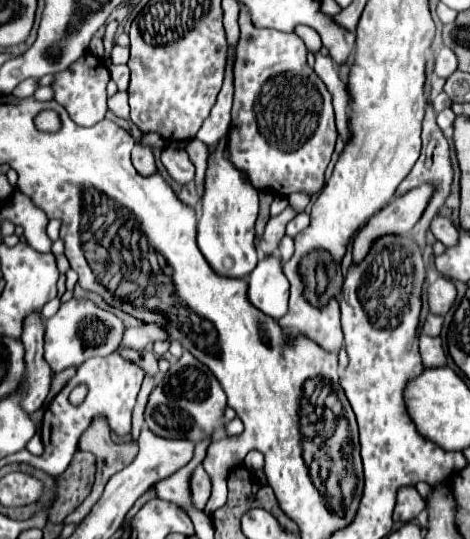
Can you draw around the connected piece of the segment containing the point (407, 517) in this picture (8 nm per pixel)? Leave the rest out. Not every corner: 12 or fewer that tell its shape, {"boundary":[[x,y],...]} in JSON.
{"boundary":[[401,487],[393,521],[409,523],[425,509],[415,487]]}

